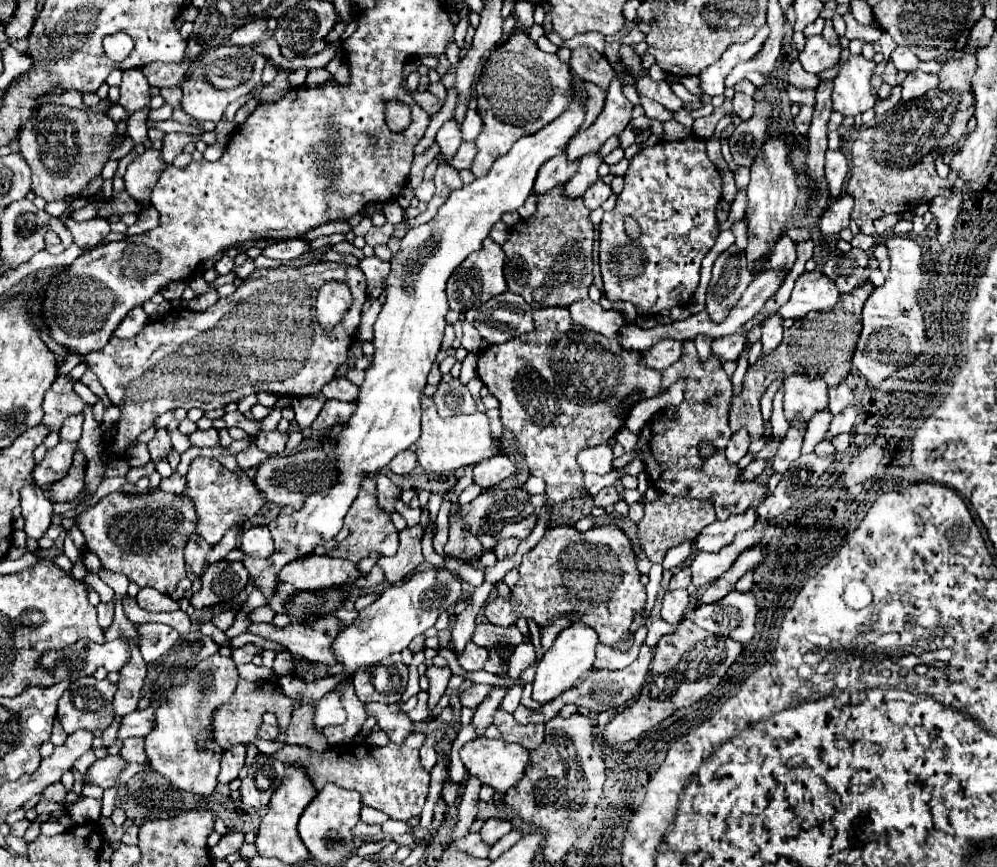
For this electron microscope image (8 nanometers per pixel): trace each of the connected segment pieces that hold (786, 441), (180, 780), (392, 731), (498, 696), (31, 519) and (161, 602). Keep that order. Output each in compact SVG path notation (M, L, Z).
M801 424L797 428L789 428L787 436L781 440L777 454L771 460L771 468L773 468L775 474L783 474L789 468L789 464L799 458L801 442L803 442L803 436L805 436L805 428L807 428L807 424Z
M215 654L189 672L185 686L171 686L153 696L151 704L157 704L155 726L145 736L145 752L151 768L173 786L203 796L215 790L223 748L213 736L213 716L233 696L237 680L239 674L233 658Z
M369 702L365 704L365 710L369 714L369 718L375 718L377 726L395 742L401 744L405 740L405 736L409 736L413 732L413 722L407 718L407 714L397 714L397 712L389 712L385 704L379 702Z
M493 686L489 696L479 704L479 708L473 716L473 726L479 730L479 734L483 734L485 728L491 724L493 714L497 712L497 708L499 708L499 704L507 692L509 692L509 686Z
M25 486L21 488L21 508L25 518L25 534L31 538L41 538L43 532L51 524L51 502L45 498L41 486Z
M141 588L137 594L137 602L141 608L149 612L173 612L177 610L177 602L171 600L167 594L161 594L153 588Z

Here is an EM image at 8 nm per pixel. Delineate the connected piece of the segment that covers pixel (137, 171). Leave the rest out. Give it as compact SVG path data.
M147 148L141 156L137 156L127 172L125 172L125 192L135 198L139 204L139 210L149 208L149 196L153 190L153 184L157 184L157 176L167 168L167 164L161 160L159 152L153 148Z

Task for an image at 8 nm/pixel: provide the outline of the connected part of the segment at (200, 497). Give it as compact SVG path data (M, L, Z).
M197 456L189 464L187 472L187 490L185 494L193 496L197 516L199 516L199 526L197 534L205 538L209 544L217 544L225 530L235 526L241 520L247 520L259 512L259 508L265 504L265 500L259 496L255 484L247 478L245 472L229 472L223 464L219 464L213 458L203 458Z

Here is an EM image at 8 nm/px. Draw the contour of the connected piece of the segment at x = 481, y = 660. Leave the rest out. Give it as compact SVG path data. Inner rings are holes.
M469 642L465 646L461 658L459 658L459 666L465 668L465 670L469 670L469 672L475 672L475 670L481 670L485 666L487 658L489 658L489 652L485 648Z

